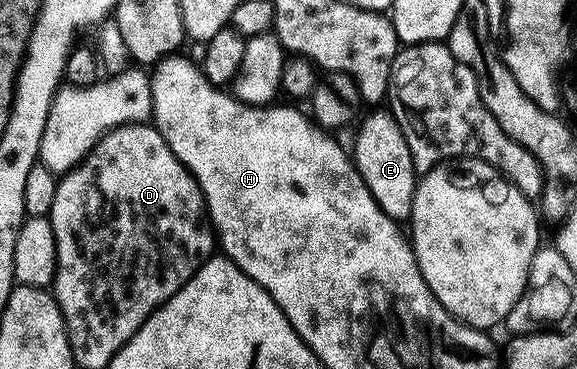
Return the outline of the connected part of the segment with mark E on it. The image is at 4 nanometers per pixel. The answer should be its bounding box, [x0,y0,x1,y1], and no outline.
[353,112,417,223]

